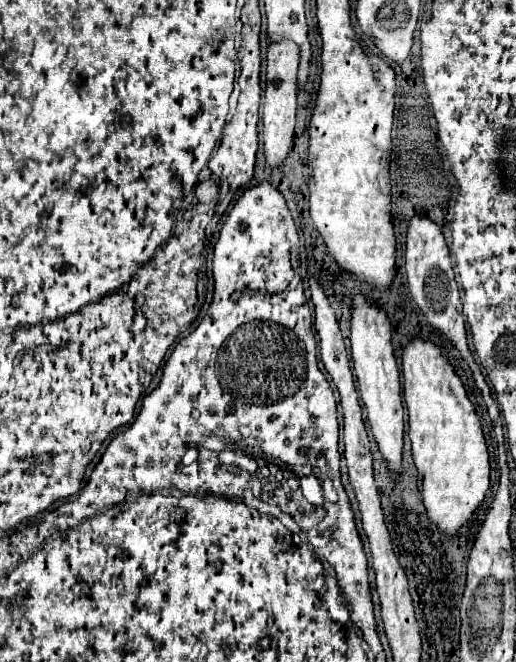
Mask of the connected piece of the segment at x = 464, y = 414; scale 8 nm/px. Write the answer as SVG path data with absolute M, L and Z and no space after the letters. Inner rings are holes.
M422 339L410 341L402 355L402 375L404 401L408 407L408 435L422 501L430 523L444 535L454 537L486 501L490 489L488 449L480 419L466 397L462 381L436 345Z

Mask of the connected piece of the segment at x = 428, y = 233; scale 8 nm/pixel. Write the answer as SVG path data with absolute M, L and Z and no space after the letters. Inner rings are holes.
M414 217L408 225L408 239L406 239L406 275L408 275L408 287L410 293L414 297L414 303L418 303L418 307L422 309L422 315L428 319L428 323L432 327L436 327L462 355L462 359L466 361L466 365L470 367L474 381L486 401L488 413L498 413L498 405L490 395L490 389L480 373L480 367L476 365L470 349L468 349L468 341L466 341L466 327L464 327L464 319L462 319L462 303L460 303L460 293L458 293L458 285L454 281L454 271L452 271L452 261L450 261L450 251L446 247L444 235L440 231L440 227L426 219L426 217Z

